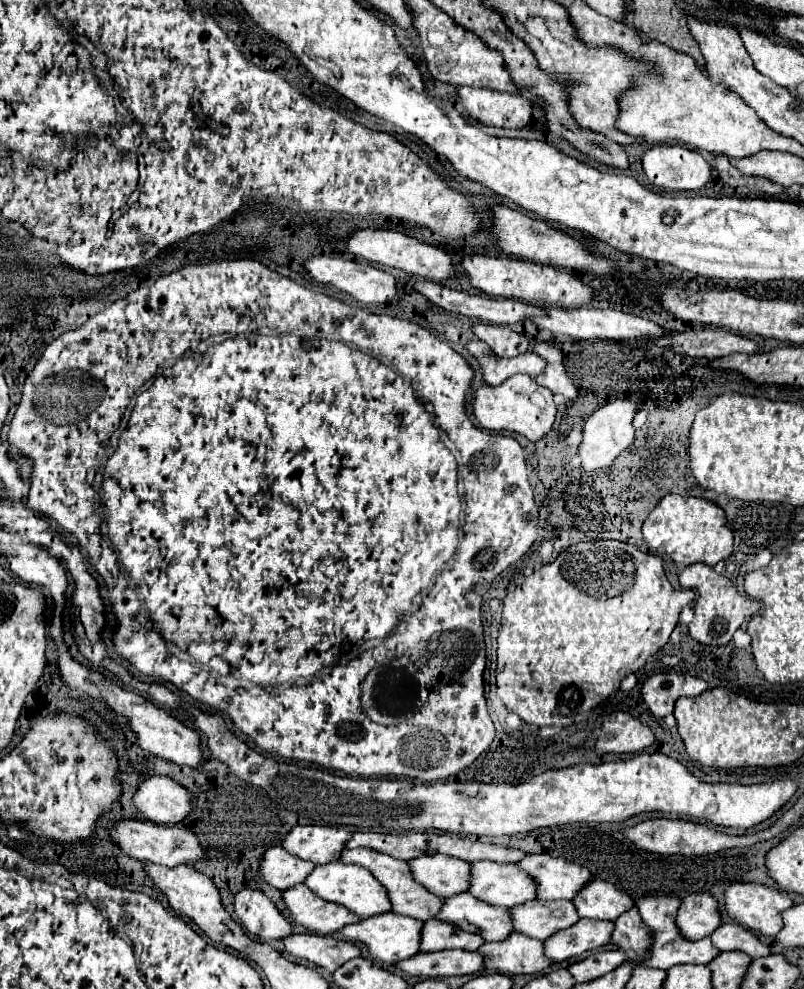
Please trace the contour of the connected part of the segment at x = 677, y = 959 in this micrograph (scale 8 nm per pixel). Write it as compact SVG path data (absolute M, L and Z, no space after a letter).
M641 897L637 899L637 909L643 915L643 921L647 927L653 927L655 933L655 943L653 943L653 955L649 955L649 959L645 959L645 963L641 965L651 965L657 969L669 969L673 965L681 965L681 963L693 963L693 965L707 965L711 963L721 951L717 947L713 947L711 937L705 937L701 941L689 941L685 939L675 923L677 911L681 907L681 899L679 897Z

